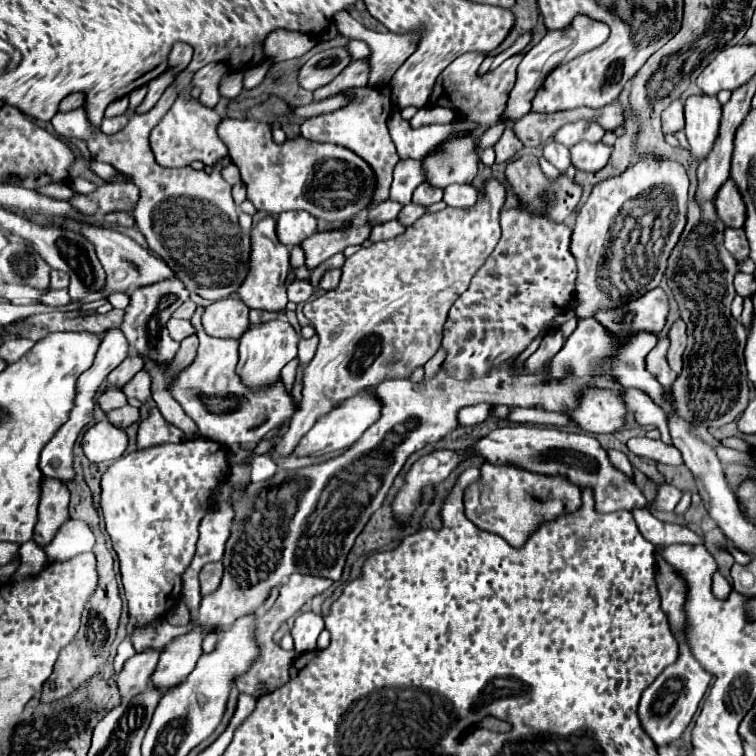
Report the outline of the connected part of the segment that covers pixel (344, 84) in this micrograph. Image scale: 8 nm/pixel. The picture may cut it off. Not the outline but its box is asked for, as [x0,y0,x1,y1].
[313,60,369,100]

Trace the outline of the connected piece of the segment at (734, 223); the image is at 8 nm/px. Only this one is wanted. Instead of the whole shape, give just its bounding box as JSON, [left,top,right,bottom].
[715,178,745,228]

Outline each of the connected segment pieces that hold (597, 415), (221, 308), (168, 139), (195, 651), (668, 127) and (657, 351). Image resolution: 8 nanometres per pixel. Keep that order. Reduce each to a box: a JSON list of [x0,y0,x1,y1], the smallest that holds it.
[[569,388,627,434],[201,298,249,340],[149,95,229,168],[151,628,201,692],[661,100,685,134],[647,334,677,388]]

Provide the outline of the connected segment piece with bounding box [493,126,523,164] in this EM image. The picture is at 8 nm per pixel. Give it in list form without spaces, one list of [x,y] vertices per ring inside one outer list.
[[[507,126],[505,132],[503,132],[503,136],[499,138],[499,142],[493,148],[495,148],[495,154],[497,154],[497,164],[503,164],[503,162],[509,162],[523,148],[523,144],[515,136],[513,128]]]

